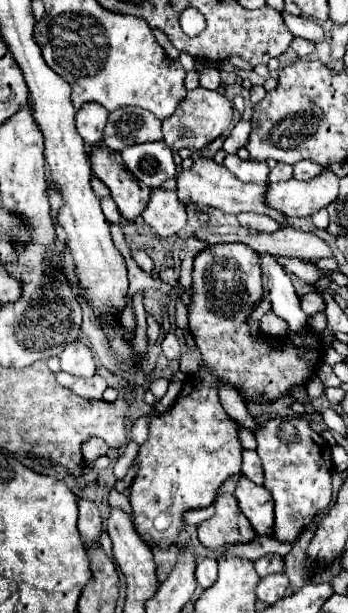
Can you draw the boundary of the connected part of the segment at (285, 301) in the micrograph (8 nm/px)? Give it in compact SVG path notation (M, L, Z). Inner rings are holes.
M261 255L261 269L267 275L269 281L269 297L271 297L271 309L275 315L279 315L287 325L289 337L299 335L307 329L307 317L301 309L301 301L295 293L295 287L289 279L289 275L273 261L271 255Z

